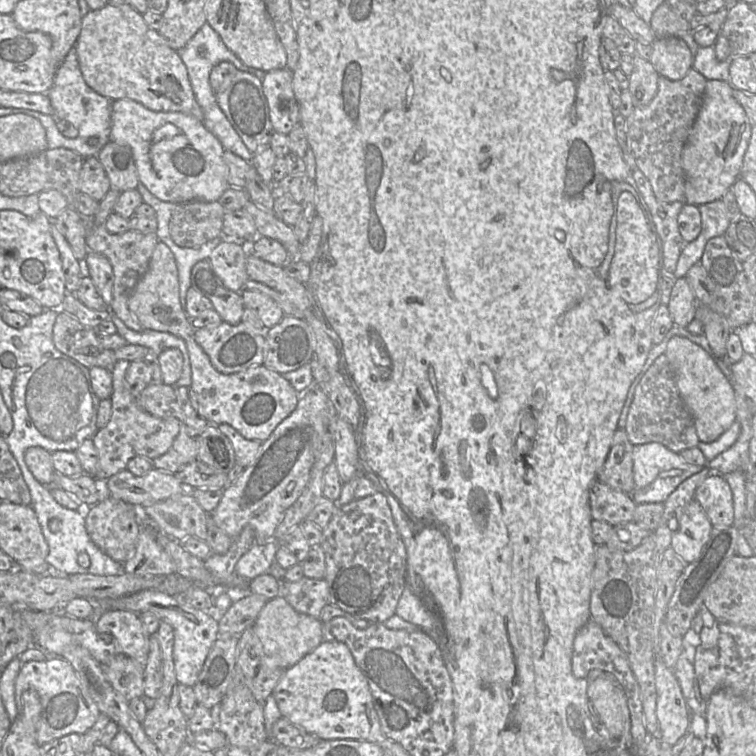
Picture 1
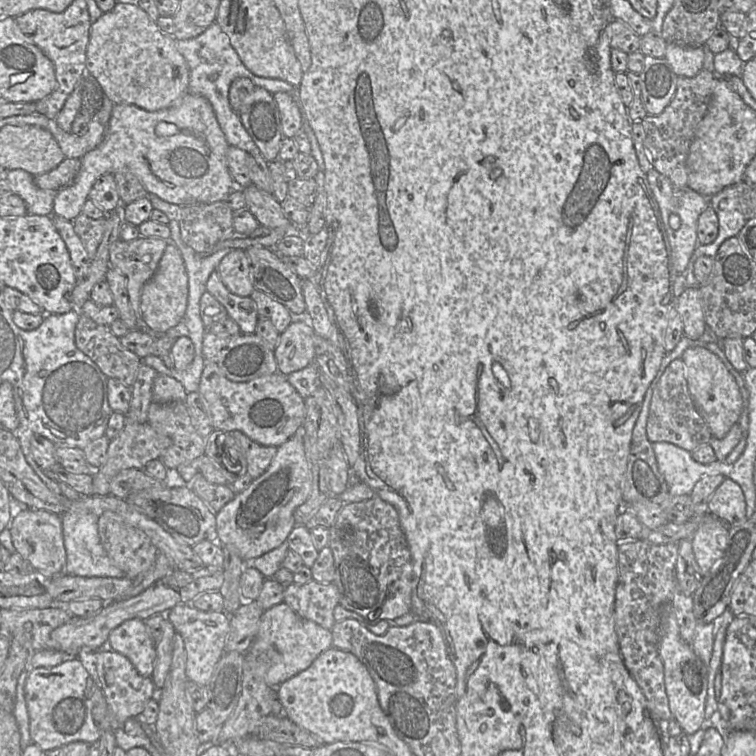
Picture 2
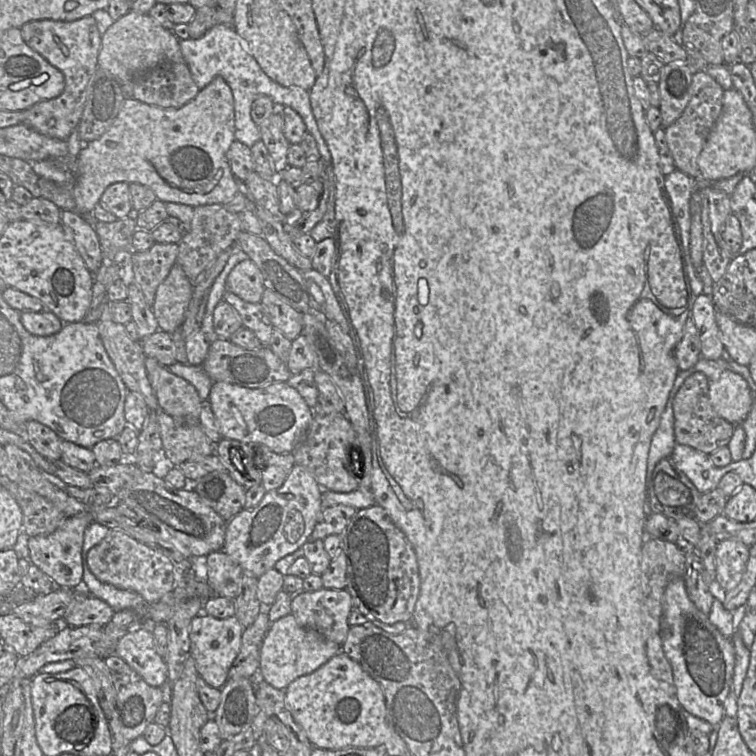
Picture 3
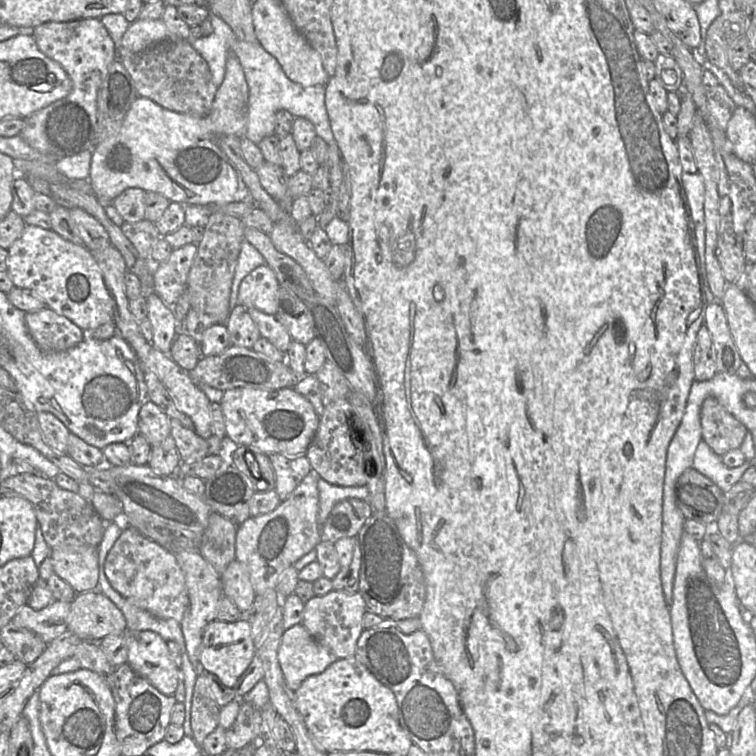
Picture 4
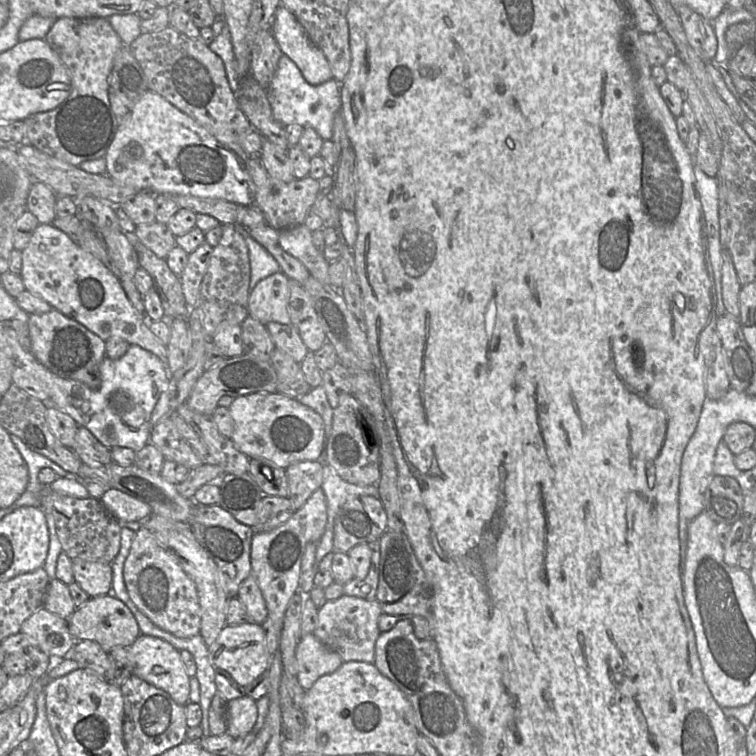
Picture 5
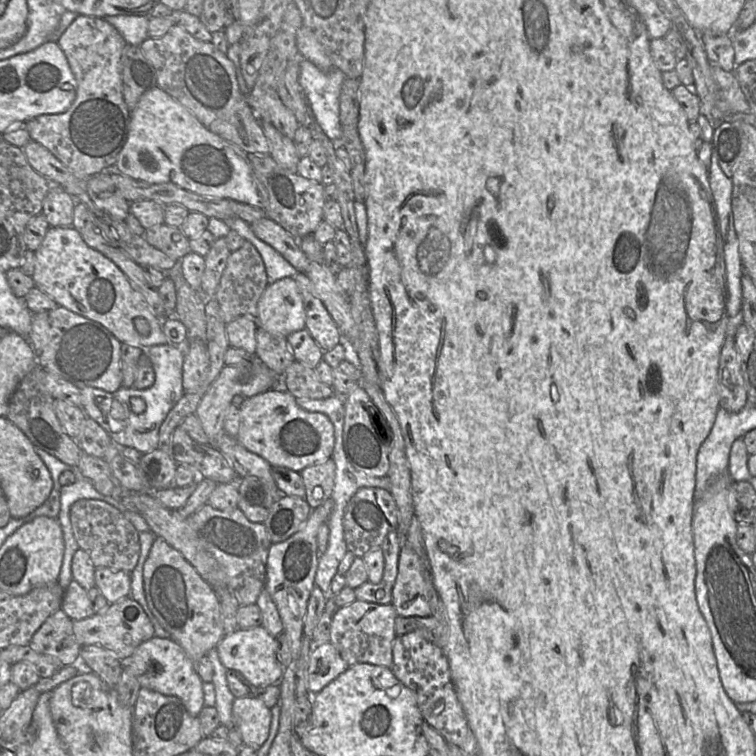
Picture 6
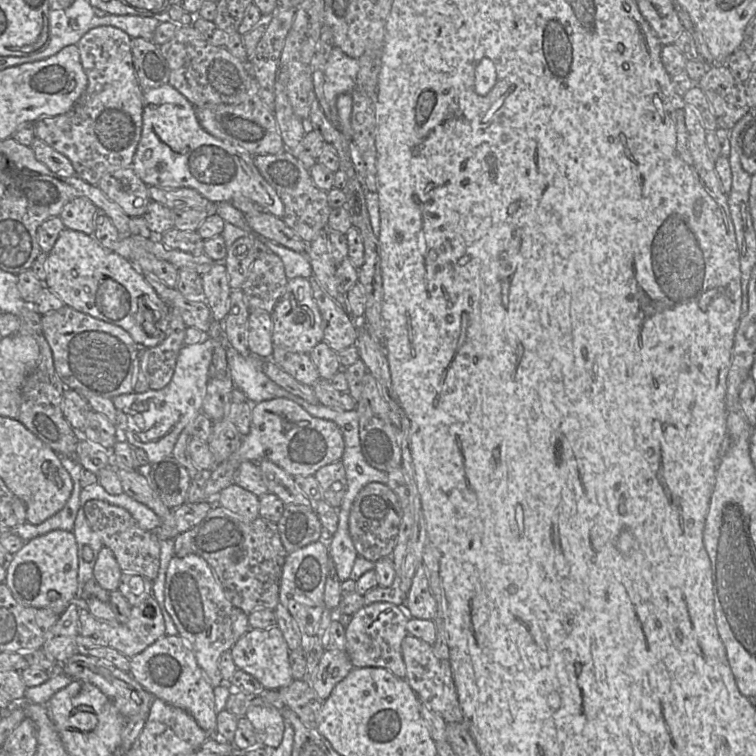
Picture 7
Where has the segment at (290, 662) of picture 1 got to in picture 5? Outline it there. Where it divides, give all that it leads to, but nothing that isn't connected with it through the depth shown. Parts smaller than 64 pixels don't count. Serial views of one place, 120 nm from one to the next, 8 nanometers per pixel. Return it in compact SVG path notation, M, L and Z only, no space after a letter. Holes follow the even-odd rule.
M314 634L303 635L296 647L295 658L297 662L297 679L304 689L310 689L322 676L333 673L343 663L338 654L321 643Z

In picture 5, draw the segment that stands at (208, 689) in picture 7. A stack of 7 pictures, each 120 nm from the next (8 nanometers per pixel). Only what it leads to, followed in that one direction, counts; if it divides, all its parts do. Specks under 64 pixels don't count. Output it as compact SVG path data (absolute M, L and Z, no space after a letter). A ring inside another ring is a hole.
M141 634L129 647L129 652L133 675L163 690L180 706L190 703L190 678L177 649L160 638Z

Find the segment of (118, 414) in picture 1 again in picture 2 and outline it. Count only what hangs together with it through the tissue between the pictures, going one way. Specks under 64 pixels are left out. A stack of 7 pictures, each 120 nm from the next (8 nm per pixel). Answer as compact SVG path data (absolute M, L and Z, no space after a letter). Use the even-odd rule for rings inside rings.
M126 414L123 428L109 442L105 462L94 471L93 495L109 495L111 481L116 475L126 469L143 470L148 462L160 459L169 445L170 440L159 434L148 422L139 423Z

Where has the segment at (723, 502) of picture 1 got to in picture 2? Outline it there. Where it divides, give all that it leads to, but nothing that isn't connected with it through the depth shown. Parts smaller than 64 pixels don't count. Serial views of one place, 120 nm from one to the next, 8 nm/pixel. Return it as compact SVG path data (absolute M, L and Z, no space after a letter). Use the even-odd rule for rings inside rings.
M725 480L717 487L705 504L708 515L726 524L739 523L747 519L746 502L741 487L733 480Z

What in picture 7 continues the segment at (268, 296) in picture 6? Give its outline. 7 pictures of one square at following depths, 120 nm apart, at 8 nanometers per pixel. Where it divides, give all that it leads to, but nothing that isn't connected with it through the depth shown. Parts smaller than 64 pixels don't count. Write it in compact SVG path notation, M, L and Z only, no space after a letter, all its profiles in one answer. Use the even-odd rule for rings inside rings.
M294 277L288 280L285 291L271 312L273 330L272 339L275 347L289 352L309 354L323 341L322 317L313 298L308 278Z

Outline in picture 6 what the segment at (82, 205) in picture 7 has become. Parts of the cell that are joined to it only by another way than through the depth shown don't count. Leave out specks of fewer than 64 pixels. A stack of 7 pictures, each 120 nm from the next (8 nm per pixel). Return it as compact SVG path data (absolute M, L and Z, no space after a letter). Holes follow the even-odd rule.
M62 187L51 189L43 200L42 215L50 227L72 227L76 198Z

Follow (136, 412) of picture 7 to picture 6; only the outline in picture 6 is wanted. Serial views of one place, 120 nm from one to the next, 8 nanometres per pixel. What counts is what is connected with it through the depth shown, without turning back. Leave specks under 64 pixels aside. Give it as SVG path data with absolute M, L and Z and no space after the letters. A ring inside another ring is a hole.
M164 345L142 349L152 363L155 371L155 382L147 389L122 386L114 392L105 392L98 388L80 388L81 408L86 416L95 420L111 437L118 447L132 447L145 454L158 448L159 430L169 412L185 394L183 388L184 348ZM132 398L141 398L145 402L142 413L130 410Z

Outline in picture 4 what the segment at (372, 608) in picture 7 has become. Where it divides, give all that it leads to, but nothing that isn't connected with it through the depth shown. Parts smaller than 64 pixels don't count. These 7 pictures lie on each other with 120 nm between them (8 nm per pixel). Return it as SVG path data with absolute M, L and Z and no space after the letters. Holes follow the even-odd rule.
M332 589L323 596L315 595L305 603L301 625L337 659L353 658L357 641L364 630L362 619L366 611L365 601L359 592L347 593Z

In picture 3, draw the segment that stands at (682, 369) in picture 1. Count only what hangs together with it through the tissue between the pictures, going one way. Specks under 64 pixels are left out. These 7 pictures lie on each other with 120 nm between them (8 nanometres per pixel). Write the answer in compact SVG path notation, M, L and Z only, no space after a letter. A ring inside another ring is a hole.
M724 370L717 379L709 380L709 399L714 410L734 425L739 425L752 406L747 381L730 370Z

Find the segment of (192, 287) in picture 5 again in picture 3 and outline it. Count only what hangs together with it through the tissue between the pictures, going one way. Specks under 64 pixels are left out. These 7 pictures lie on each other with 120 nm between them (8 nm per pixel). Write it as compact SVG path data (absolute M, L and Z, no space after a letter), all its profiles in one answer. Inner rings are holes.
M155 242L148 250L131 254L133 283L152 306L158 286L177 263L178 244Z

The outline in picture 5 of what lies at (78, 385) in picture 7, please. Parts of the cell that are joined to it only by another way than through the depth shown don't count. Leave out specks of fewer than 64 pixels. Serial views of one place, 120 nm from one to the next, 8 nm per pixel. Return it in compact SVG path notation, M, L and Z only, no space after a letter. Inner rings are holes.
M55 308L28 315L31 348L36 359L52 373L80 381L90 388L101 384L99 367L106 357L105 340Z

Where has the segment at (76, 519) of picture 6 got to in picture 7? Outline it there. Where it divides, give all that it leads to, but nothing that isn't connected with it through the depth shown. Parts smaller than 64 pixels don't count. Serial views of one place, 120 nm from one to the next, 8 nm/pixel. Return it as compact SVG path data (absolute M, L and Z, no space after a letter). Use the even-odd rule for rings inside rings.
M89 500L83 506L85 517L92 530L100 537L104 547L110 549L122 571L136 572L150 580L155 580L160 568L160 545L154 534L142 529L124 508L101 500Z

